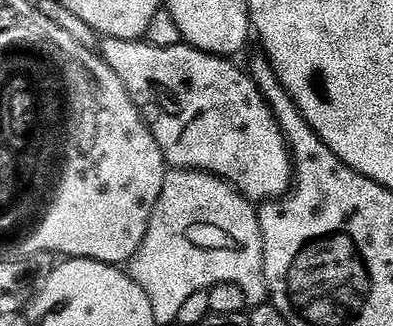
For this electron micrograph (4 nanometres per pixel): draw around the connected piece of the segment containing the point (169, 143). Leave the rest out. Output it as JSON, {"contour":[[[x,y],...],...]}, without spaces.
{"contour":[[[103,39],[98,54],[121,79],[133,105],[143,114],[168,168],[216,175],[256,205],[281,199],[290,192],[293,186],[291,148],[259,86],[244,68],[242,71],[235,64],[238,62],[186,45],[161,49],[146,41],[120,39]]]}

